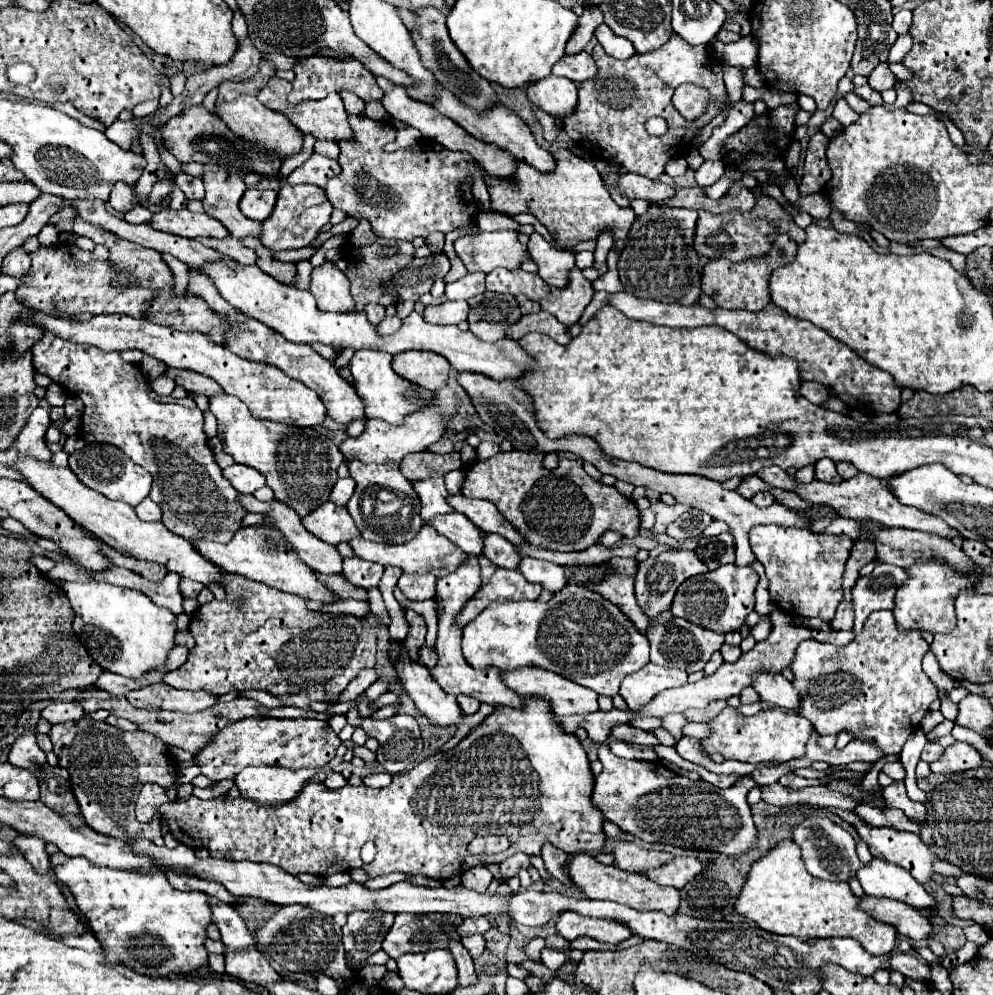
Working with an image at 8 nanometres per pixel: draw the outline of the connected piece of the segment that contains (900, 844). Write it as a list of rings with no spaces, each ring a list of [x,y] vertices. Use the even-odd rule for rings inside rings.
[[[832,809],[832,811],[838,813],[844,821],[852,823],[858,829],[858,835],[868,843],[870,853],[874,857],[888,859],[890,863],[896,863],[898,867],[904,867],[922,885],[928,885],[932,881],[932,875],[934,875],[934,867],[932,865],[934,865],[934,861],[938,861],[938,855],[926,843],[922,843],[922,839],[918,835],[904,833],[904,831],[892,831],[892,829],[884,829],[884,827],[872,831],[870,827],[864,827],[864,823],[860,823],[860,819],[856,819],[856,815],[852,811],[840,811],[840,809]]]

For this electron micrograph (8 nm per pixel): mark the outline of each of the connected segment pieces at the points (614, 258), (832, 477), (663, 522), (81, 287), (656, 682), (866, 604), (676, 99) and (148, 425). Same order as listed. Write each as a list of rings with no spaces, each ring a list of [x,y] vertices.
[[[612,247],[610,253],[608,253],[608,271],[606,271],[602,277],[598,277],[596,281],[592,281],[594,291],[606,291],[608,293],[618,293],[622,291],[618,274],[618,262],[620,259],[618,255],[620,255],[620,251],[616,251],[616,249]]]
[[[820,459],[818,461],[818,465],[816,465],[816,477],[820,481],[826,481],[826,483],[840,483],[842,481],[842,477],[838,475],[832,459]]]
[[[656,501],[656,503],[652,503],[652,509],[654,509],[655,513],[655,524],[650,531],[652,531],[654,535],[658,535],[665,533],[666,527],[668,527],[676,517],[680,517],[686,509],[690,509],[690,507],[684,507],[684,505],[680,505],[680,503],[668,507],[668,505],[664,505],[662,501]]]
[[[56,245],[56,249],[42,247],[36,253],[32,253],[32,267],[24,275],[24,287],[20,287],[16,295],[22,303],[28,303],[30,307],[44,313],[88,311],[92,315],[118,313],[118,315],[130,315],[134,319],[142,319],[146,313],[146,303],[156,297],[156,291],[150,287],[140,287],[140,285],[114,287],[110,285],[110,279],[114,275],[118,273],[110,265],[110,261],[94,259],[90,251],[82,251],[76,245]]]
[[[648,663],[640,671],[628,675],[620,685],[620,695],[628,703],[632,711],[642,711],[654,695],[664,689],[686,685],[688,673],[676,667],[660,667],[656,663]]]
[[[878,563],[878,577],[860,577],[852,587],[852,605],[854,605],[854,633],[862,631],[864,621],[880,609],[894,607],[894,593],[900,583],[908,577],[902,567]]]
[[[692,83],[680,85],[674,91],[672,103],[684,119],[698,119],[706,111],[706,107],[710,103],[710,95],[704,87],[698,87],[698,85],[692,85]]]
[[[46,331],[32,347],[32,355],[38,373],[48,375],[54,383],[64,385],[66,393],[82,399],[82,425],[86,437],[90,437],[86,441],[120,447],[154,477],[150,499],[160,503],[162,523],[168,531],[184,539],[200,537],[224,543],[242,527],[240,521],[246,511],[234,503],[238,493],[230,487],[206,445],[204,417],[198,407],[186,409],[176,403],[152,401],[148,379],[140,365],[126,363],[116,351],[106,353],[92,345],[64,341]]]

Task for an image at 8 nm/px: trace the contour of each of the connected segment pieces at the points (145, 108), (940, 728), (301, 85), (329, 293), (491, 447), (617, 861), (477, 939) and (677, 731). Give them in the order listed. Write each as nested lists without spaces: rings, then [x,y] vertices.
[[[150,99],[150,101],[144,101],[144,103],[140,103],[132,113],[134,113],[134,117],[144,117],[144,115],[150,115],[152,111],[156,111],[160,107],[160,103],[158,103],[158,99]]]
[[[944,719],[940,725],[936,725],[936,727],[928,733],[928,741],[934,741],[934,739],[938,739],[938,737],[942,737],[942,735],[948,735],[948,733],[952,731],[952,727],[954,727],[954,723],[948,721],[948,719]]]
[[[314,55],[314,57],[308,57],[308,59],[300,59],[300,63],[294,67],[294,73],[296,73],[296,79],[292,83],[294,89],[288,97],[294,103],[302,101],[302,99],[322,99],[328,93],[342,91],[342,89],[354,91],[364,101],[372,101],[372,99],[380,101],[380,95],[384,95],[384,91],[376,83],[376,77],[362,63],[358,63],[356,59],[338,61],[338,59],[328,59],[328,57]]]
[[[326,261],[324,265],[312,269],[310,293],[316,297],[322,311],[354,311],[350,281],[334,261]]]
[[[482,441],[476,451],[478,451],[480,459],[488,459],[488,457],[492,457],[492,455],[496,455],[500,451],[500,445],[494,443],[494,441]]]
[[[618,839],[614,843],[612,855],[614,855],[614,865],[618,869],[630,871],[630,873],[636,873],[642,869],[652,869],[652,867],[658,867],[660,863],[668,863],[668,859],[672,859],[670,853],[648,851],[648,849],[642,849],[640,845],[636,845],[632,841],[624,841],[624,839]]]
[[[468,935],[468,937],[460,937],[460,941],[464,943],[464,947],[468,949],[468,953],[472,953],[472,957],[476,959],[482,951],[484,951],[484,947],[486,947],[486,941],[484,941],[484,937],[482,935]]]
[[[678,713],[678,717],[660,717],[660,721],[662,721],[662,727],[664,727],[676,741],[680,741],[680,739],[684,737],[682,727],[688,723],[688,719],[686,719],[682,713]]]

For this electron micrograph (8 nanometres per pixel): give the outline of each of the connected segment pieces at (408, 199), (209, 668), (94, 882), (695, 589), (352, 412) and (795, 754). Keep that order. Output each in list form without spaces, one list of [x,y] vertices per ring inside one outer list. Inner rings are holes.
[[[348,115],[348,123],[352,129],[352,139],[338,141],[340,157],[338,163],[342,167],[340,175],[330,179],[324,187],[328,201],[356,219],[368,219],[372,223],[372,231],[378,237],[386,239],[406,239],[412,241],[414,237],[428,237],[434,231],[448,233],[458,227],[466,227],[476,223],[476,215],[480,211],[478,203],[474,201],[472,189],[472,169],[474,159],[468,153],[452,153],[446,147],[438,145],[436,141],[422,139],[414,147],[396,149],[388,153],[384,147],[396,141],[396,129],[384,121],[374,121],[360,115]]]
[[[222,575],[222,585],[226,597],[222,601],[214,599],[190,617],[190,633],[196,639],[194,651],[190,651],[188,661],[178,669],[164,677],[164,683],[176,689],[190,689],[198,691],[204,689],[214,695],[224,695],[230,691],[244,691],[244,689],[264,689],[282,699],[288,707],[308,709],[310,701],[326,701],[334,703],[338,695],[346,689],[346,685],[358,675],[364,667],[376,665],[376,623],[370,619],[356,619],[346,613],[322,613],[310,611],[306,607],[306,599],[272,589],[264,583],[248,581],[240,575]],[[232,597],[244,597],[242,607],[234,607]]]
[[[70,857],[66,863],[54,867],[54,875],[62,881],[74,895],[78,909],[86,915],[92,931],[96,933],[100,945],[108,955],[116,955],[120,963],[132,967],[136,973],[148,977],[170,977],[190,973],[208,963],[208,951],[204,947],[206,925],[210,923],[208,895],[192,891],[176,891],[170,887],[164,873],[140,873],[122,871],[110,867],[92,865],[86,857]]]
[[[722,565],[716,571],[686,579],[676,591],[672,613],[676,617],[684,617],[704,629],[712,629],[718,633],[738,631],[744,625],[746,615],[754,609],[756,585],[758,585],[758,573],[752,567]]]
[[[244,315],[244,317],[246,317],[246,321],[236,321],[232,325],[232,329],[228,329],[224,333],[224,347],[228,347],[232,353],[236,353],[248,361],[274,365],[280,371],[284,371],[288,377],[298,379],[306,387],[314,389],[318,393],[318,397],[322,399],[322,403],[326,405],[328,415],[334,421],[350,423],[354,419],[364,417],[364,407],[360,407],[360,397],[356,395],[356,391],[352,391],[352,385],[338,375],[336,367],[330,361],[326,361],[322,355],[318,355],[310,345],[294,345],[294,343],[286,341],[274,329],[266,327],[264,323],[248,317],[248,315]]]
[[[724,707],[714,719],[708,721],[708,727],[710,727],[710,735],[706,739],[700,739],[702,753],[706,755],[720,753],[724,759],[738,759],[746,763],[784,763],[790,759],[800,759],[806,755],[806,743],[810,739],[810,721],[800,715],[786,713],[782,707],[764,709],[752,717],[738,713],[734,707]]]

